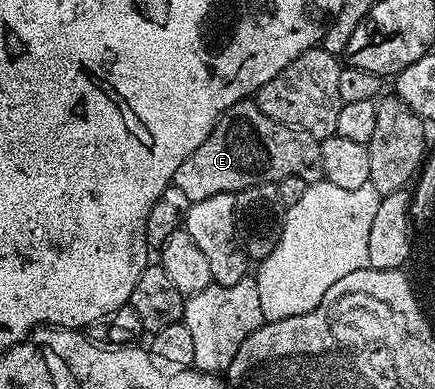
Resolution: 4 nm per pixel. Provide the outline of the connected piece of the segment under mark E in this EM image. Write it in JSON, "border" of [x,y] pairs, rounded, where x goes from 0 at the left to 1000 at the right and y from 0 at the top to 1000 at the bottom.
{"border":[[[563,257],[520,278],[520,288],[492,319],[483,350],[409,422],[409,442],[400,442],[395,476],[418,483],[418,496],[432,506],[434,522],[474,514],[503,499],[549,499],[554,488],[577,478],[632,473],[657,452],[685,452],[708,470],[733,468],[745,458],[740,432],[738,357],[713,350],[713,339],[694,339],[674,324],[648,319],[639,308],[621,308],[611,288],[591,278],[586,260]]]}

